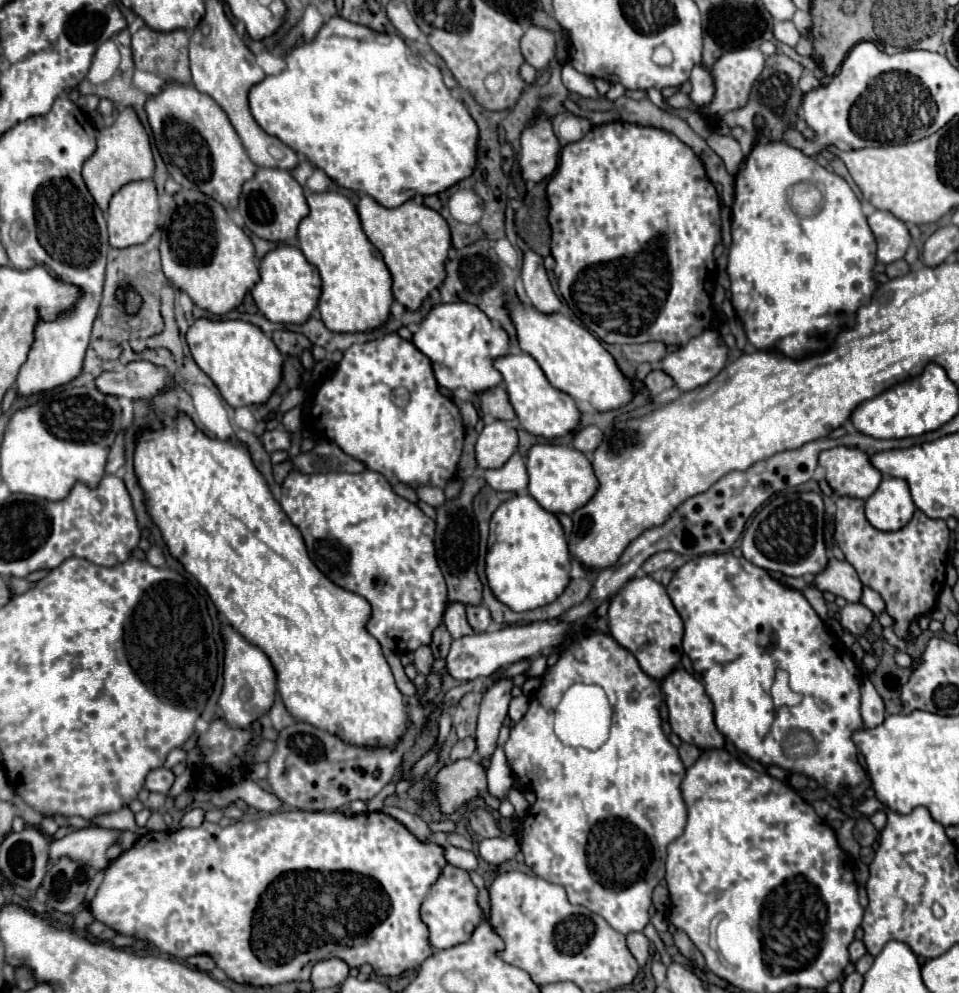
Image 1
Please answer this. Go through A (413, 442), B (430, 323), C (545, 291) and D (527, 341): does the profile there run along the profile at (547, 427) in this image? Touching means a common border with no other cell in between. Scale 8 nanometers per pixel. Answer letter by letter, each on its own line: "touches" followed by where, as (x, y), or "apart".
A: apart
B: touches (496, 368)
C: apart
D: touches (545, 374)

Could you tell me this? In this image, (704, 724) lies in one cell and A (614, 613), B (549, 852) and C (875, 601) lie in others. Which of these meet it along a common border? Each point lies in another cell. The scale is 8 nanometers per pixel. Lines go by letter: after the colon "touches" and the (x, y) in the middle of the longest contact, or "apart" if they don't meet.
A: touches (669, 673)
B: touches (661, 689)
C: apart

